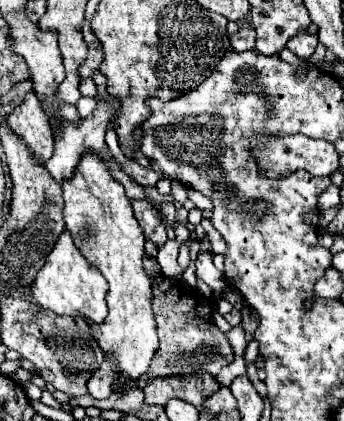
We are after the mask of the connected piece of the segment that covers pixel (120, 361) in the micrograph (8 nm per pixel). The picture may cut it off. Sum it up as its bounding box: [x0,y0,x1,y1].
[62,152,158,388]

